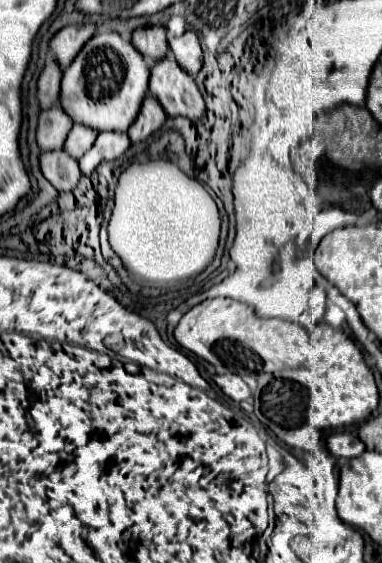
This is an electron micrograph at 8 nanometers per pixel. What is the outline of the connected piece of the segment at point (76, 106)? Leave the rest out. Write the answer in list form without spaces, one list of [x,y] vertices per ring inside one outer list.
[[[100,31],[64,71],[60,105],[74,123],[84,123],[98,131],[128,131],[148,93],[148,71],[150,67],[128,37]]]

